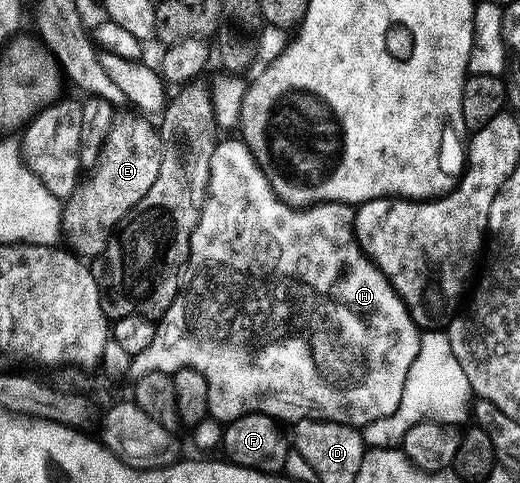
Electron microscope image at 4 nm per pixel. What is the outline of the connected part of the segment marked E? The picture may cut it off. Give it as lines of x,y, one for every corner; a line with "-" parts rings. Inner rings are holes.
119,115
98,156
98,163
89,173
90,178
79,183
62,205
62,236
67,240
69,251
82,258
101,257
128,210
152,190
152,182
156,182
160,174
161,161
160,136
155,125
153,128
132,116

